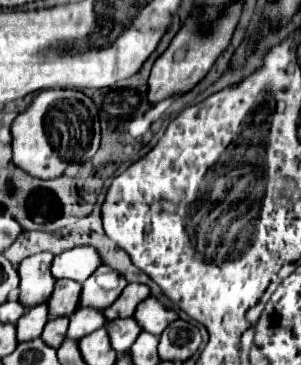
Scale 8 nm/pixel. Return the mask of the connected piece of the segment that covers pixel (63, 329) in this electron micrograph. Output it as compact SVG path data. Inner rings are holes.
M57 317L57 319L51 319L47 321L43 333L41 333L41 339L51 345L53 349L57 349L63 339L65 339L65 333L67 333L67 325L69 325L69 317Z

